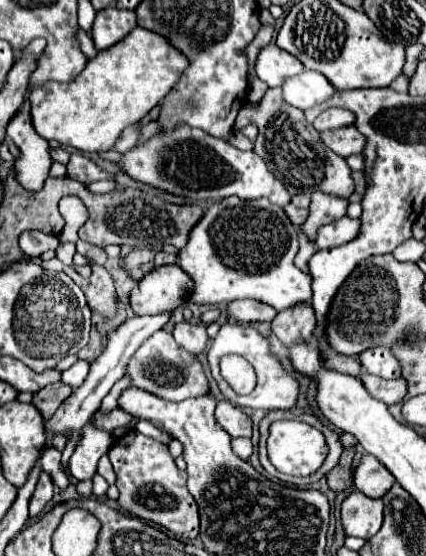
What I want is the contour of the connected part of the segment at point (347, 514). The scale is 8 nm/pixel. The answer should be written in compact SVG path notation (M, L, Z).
M353 491L341 507L341 523L347 535L369 539L383 523L383 501L365 497L361 491Z

